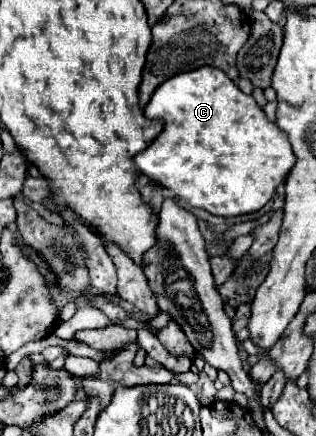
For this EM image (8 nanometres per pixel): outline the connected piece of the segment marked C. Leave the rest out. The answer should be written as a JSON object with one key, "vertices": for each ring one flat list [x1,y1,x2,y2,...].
{"vertices":[[199,67,155,89,145,117,163,119,163,133,133,161,137,169,191,207,221,217,263,209,295,165,287,135,269,121,253,95,245,95,221,69]]}

